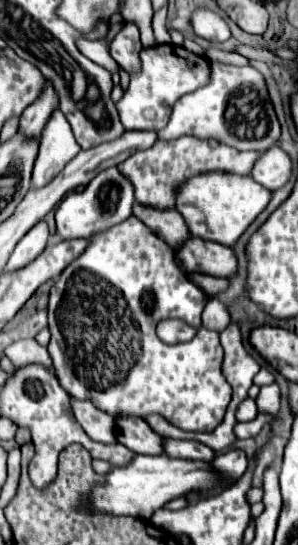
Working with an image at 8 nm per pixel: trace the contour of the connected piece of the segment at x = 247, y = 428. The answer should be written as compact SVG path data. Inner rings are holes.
M258 414L254 420L250 420L250 422L238 422L238 426L236 426L236 434L238 434L238 438L254 438L256 434L260 434L260 430L264 428L264 424L268 424L272 418L270 418L270 414Z

